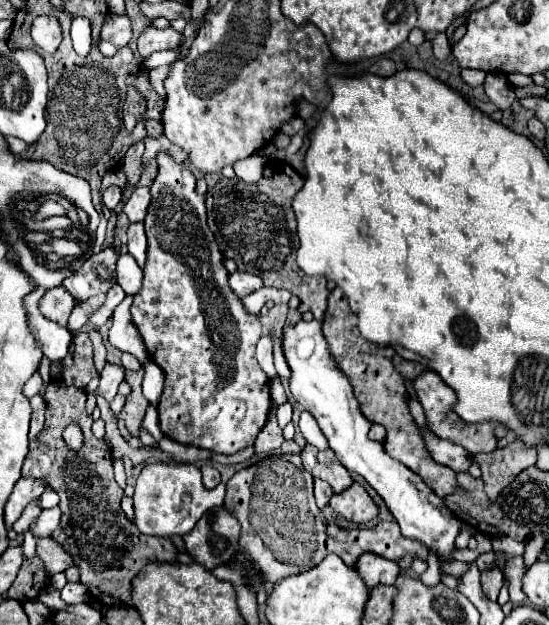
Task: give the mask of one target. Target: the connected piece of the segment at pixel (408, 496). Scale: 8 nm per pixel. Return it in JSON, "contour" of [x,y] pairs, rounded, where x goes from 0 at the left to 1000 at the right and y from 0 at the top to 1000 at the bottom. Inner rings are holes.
{"contour":[[[545,514],[534,523],[515,526],[515,558],[523,581],[530,587],[526,622],[541,645],[559,654],[581,677],[585,690],[592,693],[599,715],[610,722],[614,734],[643,757],[658,760],[701,802],[705,814],[723,830],[730,853],[745,862],[760,862],[781,882],[792,882],[803,904],[825,898],[829,882],[829,859],[836,856],[840,834],[811,811],[807,798],[789,789],[789,782],[770,773],[770,766],[745,754],[734,741],[712,734],[698,709],[672,702],[676,677],[654,658],[654,645],[643,632],[639,613],[632,610],[628,597],[617,590],[610,574],[599,565],[596,546],[585,530],[585,514]]]}

